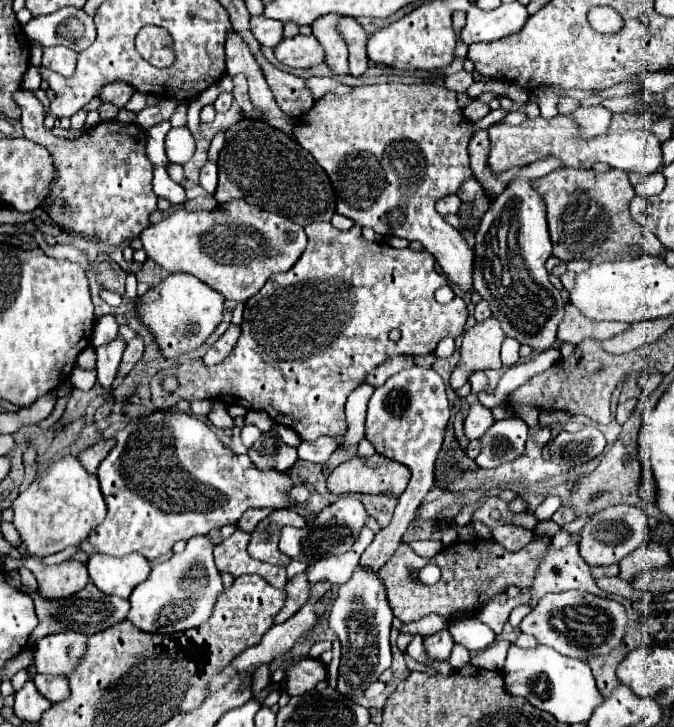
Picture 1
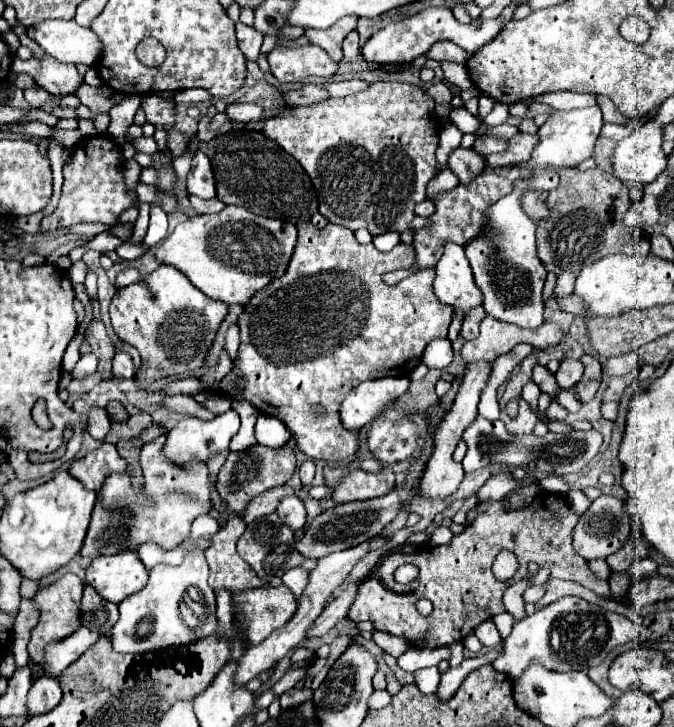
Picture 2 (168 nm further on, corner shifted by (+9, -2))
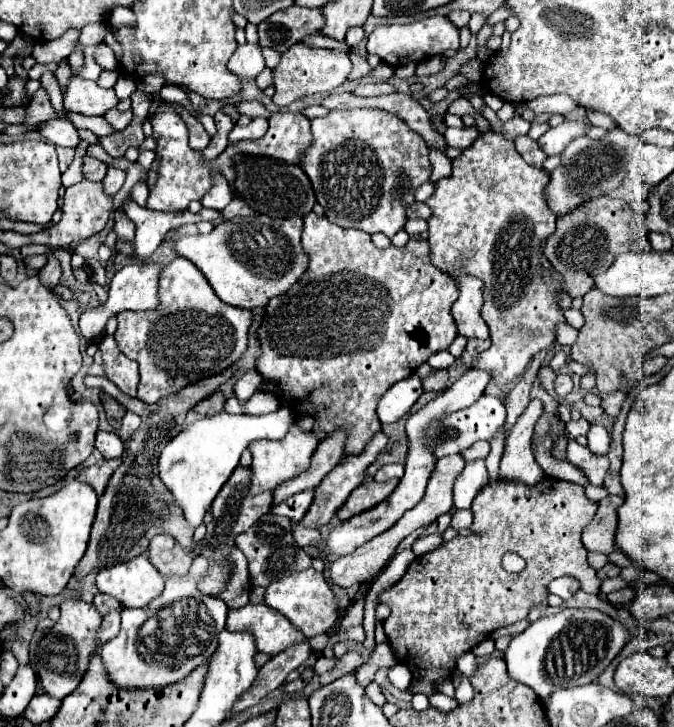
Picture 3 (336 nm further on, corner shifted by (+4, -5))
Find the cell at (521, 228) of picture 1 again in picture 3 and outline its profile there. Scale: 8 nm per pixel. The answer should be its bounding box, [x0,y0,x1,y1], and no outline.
[538,121,592,155]

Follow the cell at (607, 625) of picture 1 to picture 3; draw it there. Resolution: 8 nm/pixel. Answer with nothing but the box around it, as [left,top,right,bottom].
[504,609,630,699]

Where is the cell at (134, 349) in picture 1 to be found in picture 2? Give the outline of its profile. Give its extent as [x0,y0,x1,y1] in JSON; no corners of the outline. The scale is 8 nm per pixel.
[113,352,135,378]

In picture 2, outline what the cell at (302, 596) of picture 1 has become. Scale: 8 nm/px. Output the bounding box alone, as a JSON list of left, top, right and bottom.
[231,586,297,644]

